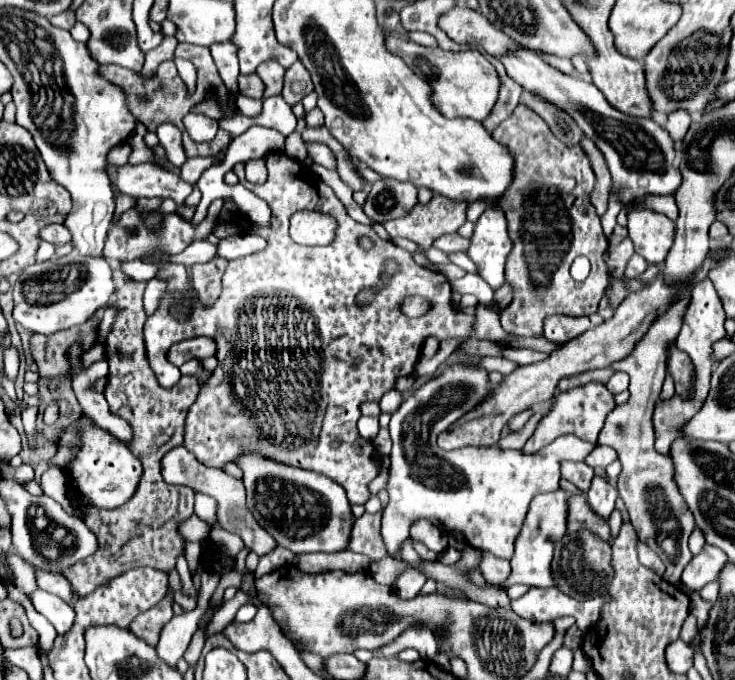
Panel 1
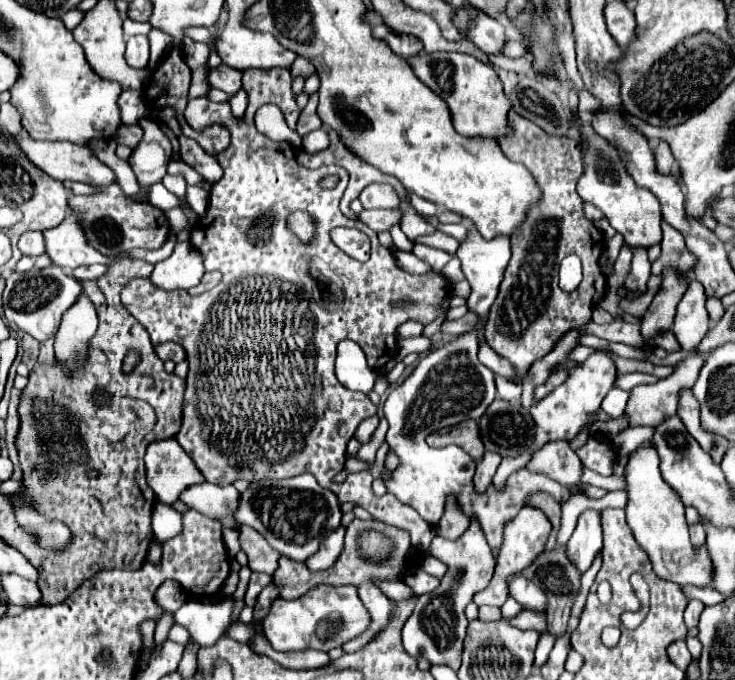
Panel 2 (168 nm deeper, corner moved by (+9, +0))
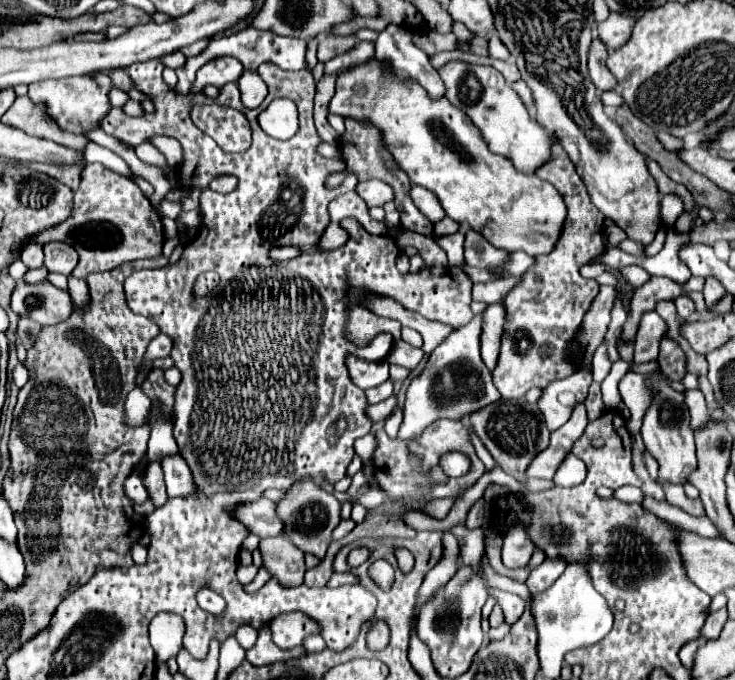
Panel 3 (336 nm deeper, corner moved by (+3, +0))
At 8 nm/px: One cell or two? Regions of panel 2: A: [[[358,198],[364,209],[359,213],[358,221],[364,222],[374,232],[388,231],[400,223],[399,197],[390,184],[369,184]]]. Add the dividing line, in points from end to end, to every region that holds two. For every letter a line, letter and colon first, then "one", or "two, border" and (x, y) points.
A: two, border (364, 209), (381, 208), (397, 209)

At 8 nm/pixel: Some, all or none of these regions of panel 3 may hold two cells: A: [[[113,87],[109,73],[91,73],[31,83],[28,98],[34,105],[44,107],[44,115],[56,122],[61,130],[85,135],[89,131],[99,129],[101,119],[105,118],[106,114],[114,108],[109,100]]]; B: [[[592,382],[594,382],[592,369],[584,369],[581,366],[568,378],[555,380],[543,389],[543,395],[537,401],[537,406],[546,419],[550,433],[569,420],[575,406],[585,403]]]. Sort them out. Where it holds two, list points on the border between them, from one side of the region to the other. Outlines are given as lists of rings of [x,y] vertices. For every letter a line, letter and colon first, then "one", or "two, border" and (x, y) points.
A: one
B: one

